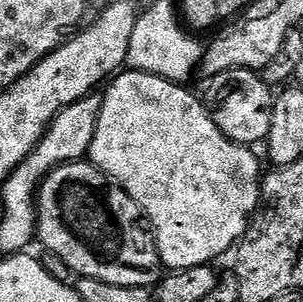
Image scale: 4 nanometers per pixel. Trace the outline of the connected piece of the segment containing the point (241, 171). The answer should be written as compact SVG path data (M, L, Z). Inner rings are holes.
M134 71L120 72L106 86L107 93L104 92L102 94L103 106L101 107L101 115L97 119L97 131L93 135L93 143L91 144L89 154L91 164L111 178L115 184L120 185L143 208L143 214L147 216L147 220L151 223L151 232L155 234L159 257L162 259L164 266L171 271L188 269L198 265L211 265L215 263L215 260L222 253L229 252L228 254L230 254L238 246L239 242L243 240L261 205L261 172L259 173L259 161L255 158L256 150L245 145L238 145L229 140L221 131L221 127L217 127L217 123L213 123L210 108L204 102L202 105L187 88L186 84L177 81L167 81L157 75Z

